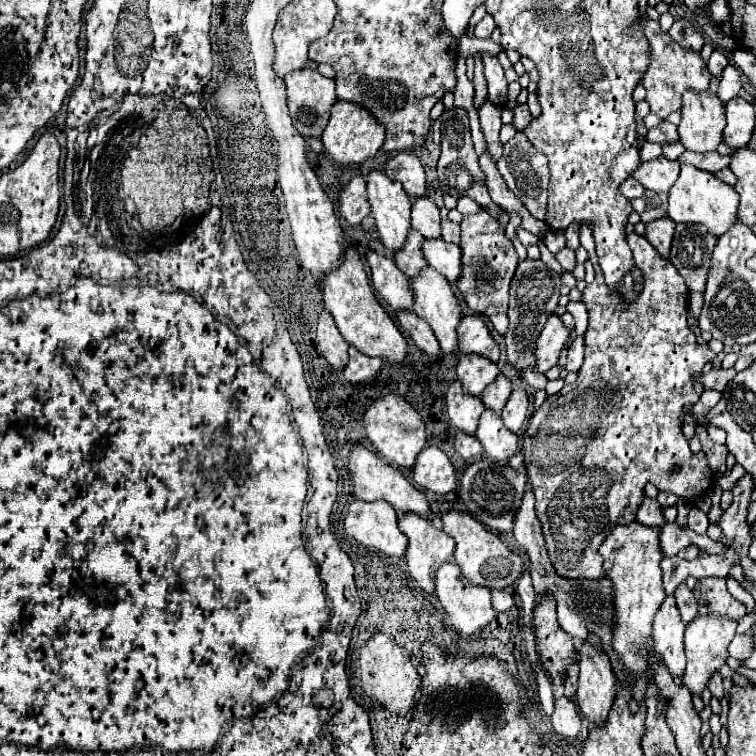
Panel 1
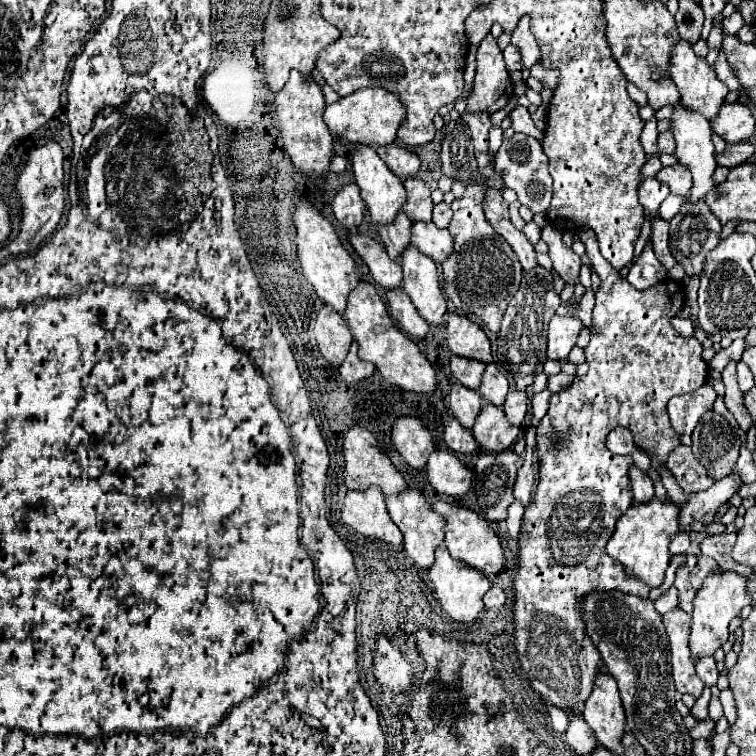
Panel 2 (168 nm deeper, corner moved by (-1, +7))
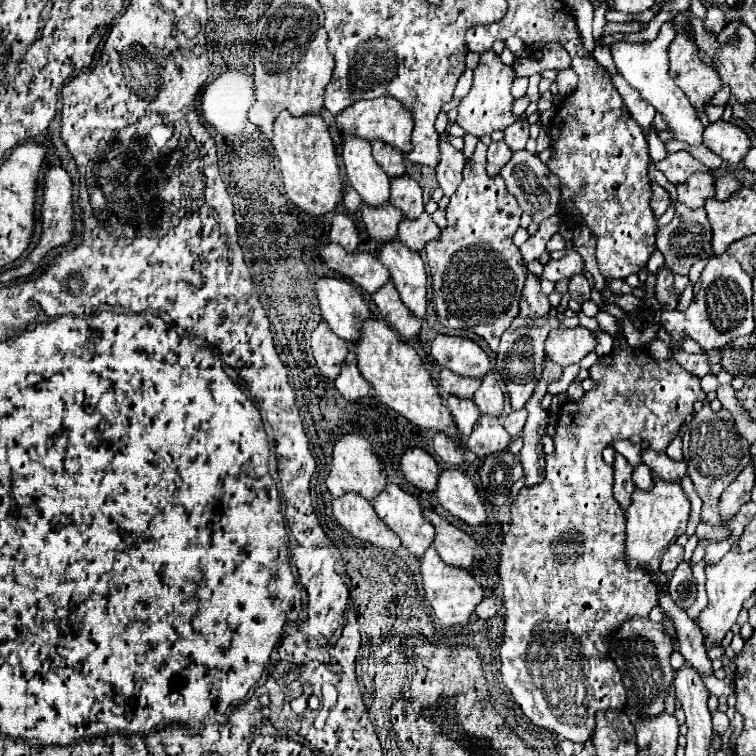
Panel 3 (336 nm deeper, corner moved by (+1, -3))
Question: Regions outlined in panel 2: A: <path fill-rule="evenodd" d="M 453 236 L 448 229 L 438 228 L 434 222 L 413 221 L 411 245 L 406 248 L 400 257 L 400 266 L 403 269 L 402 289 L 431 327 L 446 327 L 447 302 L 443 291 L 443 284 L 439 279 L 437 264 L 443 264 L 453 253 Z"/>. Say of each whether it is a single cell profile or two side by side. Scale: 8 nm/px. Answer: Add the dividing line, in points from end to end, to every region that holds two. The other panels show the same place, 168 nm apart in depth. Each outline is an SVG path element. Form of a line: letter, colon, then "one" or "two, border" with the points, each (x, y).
A: two, border (411, 245), (430, 257), (436, 264)

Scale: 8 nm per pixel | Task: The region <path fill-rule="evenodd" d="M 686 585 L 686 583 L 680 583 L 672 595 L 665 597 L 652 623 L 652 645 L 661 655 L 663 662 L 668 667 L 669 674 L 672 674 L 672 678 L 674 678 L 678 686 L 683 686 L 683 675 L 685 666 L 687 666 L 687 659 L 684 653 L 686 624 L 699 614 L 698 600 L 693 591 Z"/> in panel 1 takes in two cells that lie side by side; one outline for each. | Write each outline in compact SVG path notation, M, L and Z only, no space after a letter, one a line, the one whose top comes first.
M680 583L673 593L684 624L688 624L693 617L699 614L698 600L693 591L686 585L686 583Z
M674 594L667 595L652 623L653 647L672 674L676 685L683 686L687 659L684 653L686 624L681 619Z

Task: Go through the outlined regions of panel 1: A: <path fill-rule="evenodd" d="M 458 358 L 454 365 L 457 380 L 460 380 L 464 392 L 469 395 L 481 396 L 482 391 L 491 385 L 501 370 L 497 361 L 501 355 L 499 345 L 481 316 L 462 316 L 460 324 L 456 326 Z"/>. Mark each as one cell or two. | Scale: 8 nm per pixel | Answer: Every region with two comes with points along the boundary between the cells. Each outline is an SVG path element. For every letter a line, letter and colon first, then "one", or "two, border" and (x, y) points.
A: two, border (458, 354), (474, 353), (485, 356), (496, 363)

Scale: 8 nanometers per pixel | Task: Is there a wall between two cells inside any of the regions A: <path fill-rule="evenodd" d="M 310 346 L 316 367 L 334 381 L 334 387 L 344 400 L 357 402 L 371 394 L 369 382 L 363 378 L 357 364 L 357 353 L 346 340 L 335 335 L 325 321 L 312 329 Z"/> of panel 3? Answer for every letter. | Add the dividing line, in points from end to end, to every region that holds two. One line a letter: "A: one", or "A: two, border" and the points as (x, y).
A: two, border (352, 347), (344, 357), (340, 370), (334, 380)

